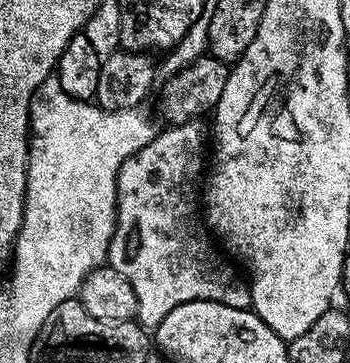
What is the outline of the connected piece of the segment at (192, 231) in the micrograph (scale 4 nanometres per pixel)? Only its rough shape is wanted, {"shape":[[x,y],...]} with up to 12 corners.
{"shape":[[206,128],[120,167],[107,263],[155,330],[174,306],[251,309],[202,215]]}

